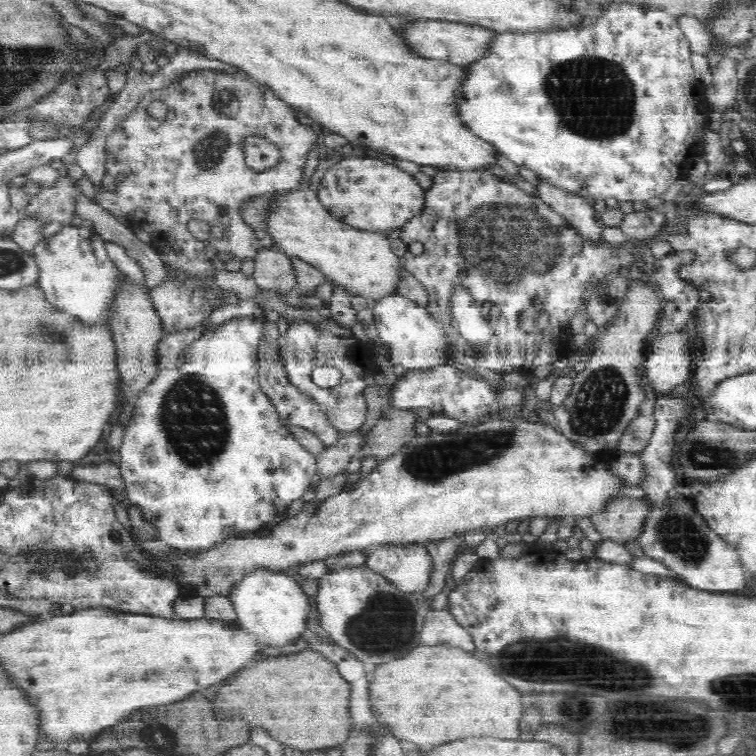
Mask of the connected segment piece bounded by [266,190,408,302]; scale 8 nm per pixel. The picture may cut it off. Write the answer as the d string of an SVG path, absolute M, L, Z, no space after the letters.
M295 190L290 196L280 199L269 216L266 230L279 249L318 267L332 284L344 287L351 296L361 296L375 302L399 294L398 285L408 273L405 270L405 257L393 251L385 232L346 224L330 214L330 210L312 190Z

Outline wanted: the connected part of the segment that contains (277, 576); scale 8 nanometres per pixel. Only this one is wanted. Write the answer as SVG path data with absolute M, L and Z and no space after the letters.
M259 570L249 574L229 596L235 606L240 628L254 635L258 643L272 647L288 646L298 640L308 630L308 614L312 610L310 596L304 592L300 584L288 572Z

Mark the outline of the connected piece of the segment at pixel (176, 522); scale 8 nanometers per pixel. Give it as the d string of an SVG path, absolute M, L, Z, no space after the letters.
M236 319L222 323L218 327L208 330L204 336L195 340L186 350L186 356L178 366L170 369L162 369L157 378L150 382L146 388L138 392L138 400L132 418L125 427L122 445L119 449L120 470L125 480L125 505L137 504L144 513L144 517L150 520L159 530L162 541L171 548L182 550L194 550L194 548L208 548L210 542L226 538L230 534L242 532L242 530L258 529L268 523L278 523L287 518L288 506L294 500L301 498L304 492L312 484L312 478L317 473L317 457L310 453L288 430L282 422L273 402L261 390L258 379L258 363L256 363L256 348L262 338L262 332L266 319L262 321L250 319Z

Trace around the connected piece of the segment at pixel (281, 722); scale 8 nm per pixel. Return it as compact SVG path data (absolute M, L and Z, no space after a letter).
M312 648L298 652L298 654L288 654L288 656L268 656L266 660L260 660L236 674L236 678L218 690L216 696L216 708L218 716L228 718L230 714L238 714L246 718L248 722L256 726L268 726L266 730L278 738L282 744L296 747L301 751L311 751L316 749L331 749L338 747L349 736L354 720L351 712L351 692L350 682L346 682L335 662L325 654L320 654Z

